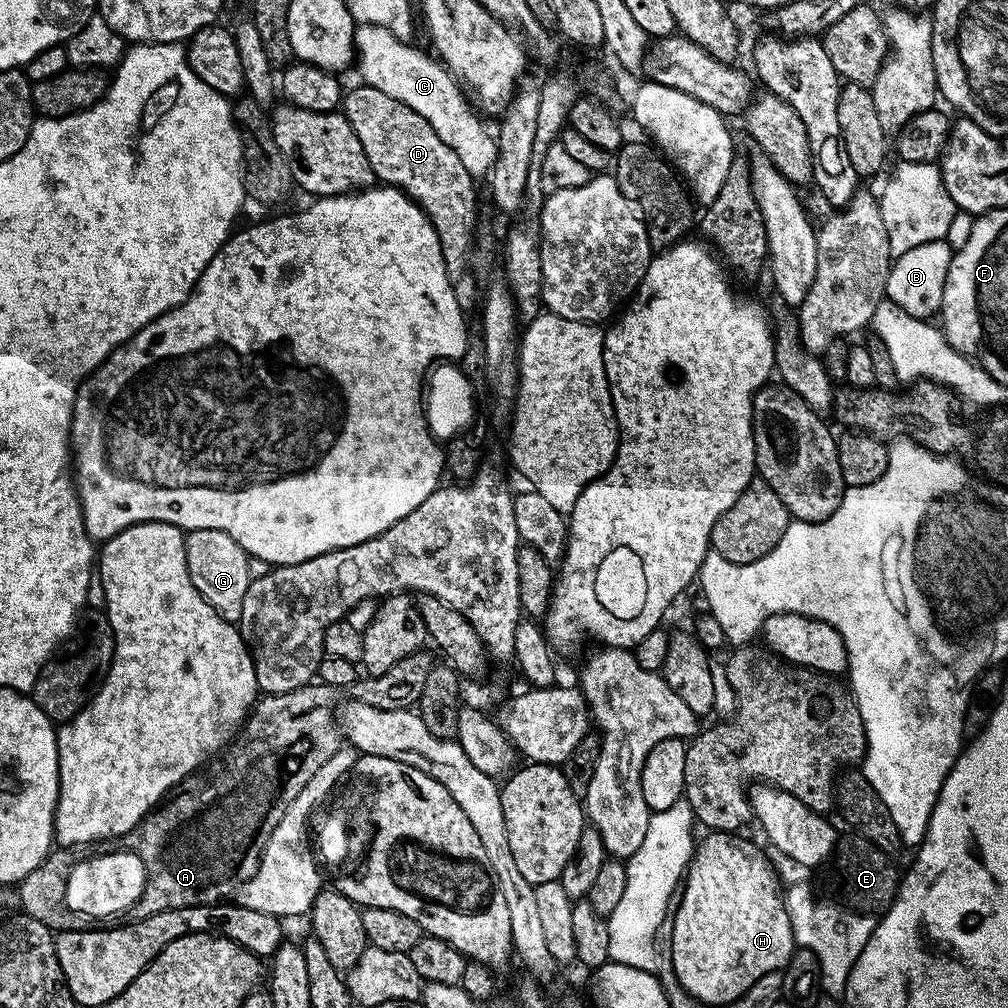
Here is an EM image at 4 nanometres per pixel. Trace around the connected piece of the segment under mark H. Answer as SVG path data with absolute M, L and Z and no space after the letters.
M709 831L705 840L695 845L692 862L688 866L687 873L682 881L684 893L681 896L680 905L677 908L677 914L673 919L673 966L674 974L677 975L681 986L696 1000L713 1006L721 1004L727 1006L734 1002L738 997L746 994L755 982L763 975L771 972L779 972L790 962L792 953L797 947L795 938L792 936L791 920L787 914L785 897L782 895L782 885L779 877L772 870L770 861L765 856L765 849L756 844L751 844L748 840L743 840L743 835L733 834L731 832Z

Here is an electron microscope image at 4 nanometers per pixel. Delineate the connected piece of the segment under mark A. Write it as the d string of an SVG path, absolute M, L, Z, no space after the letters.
M319 682L305 684L304 687L290 690L286 694L261 695L252 711L249 712L240 731L236 733L231 743L223 749L222 755L213 759L203 770L191 772L183 782L175 784L171 795L161 800L159 805L148 812L144 819L128 833L126 837L127 851L133 852L145 864L145 890L141 894L140 900L130 909L132 920L141 920L150 914L169 912L175 908L189 908L195 904L218 904L227 901L231 897L228 896L231 892L232 895L239 893L242 885L258 870L260 856L264 853L266 842L270 838L270 834L274 834L274 826L278 826L278 822L282 822L282 814L286 814L290 802L294 802L294 798L298 798L298 794L302 794L306 782L310 782L310 778L314 778L317 770L325 762L330 762L330 758L342 746L342 733L337 717L334 715L334 704L332 708L332 696L334 696L333 689L329 688L327 684Z

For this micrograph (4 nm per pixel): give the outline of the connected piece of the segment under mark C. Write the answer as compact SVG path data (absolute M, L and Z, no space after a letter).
M361 23L356 29L354 45L358 53L358 64L360 60L360 76L364 79L361 81L367 87L382 90L382 94L390 94L390 98L414 110L414 114L420 114L430 124L434 134L438 134L438 138L442 138L442 142L446 142L446 146L450 146L450 150L462 158L462 166L466 166L471 176L487 177L492 171L492 165L496 163L498 144L493 133L491 136L480 125L481 117L469 101L469 105L464 101L465 93L456 77L439 59L433 58L427 51L419 52L412 46L411 43L394 38L390 30L377 24Z

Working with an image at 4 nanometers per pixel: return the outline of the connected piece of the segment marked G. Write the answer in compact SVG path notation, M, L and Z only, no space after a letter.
M205 528L191 529L185 535L186 570L190 574L190 582L202 594L210 606L226 622L239 625L242 618L242 598L246 598L246 590L252 585L248 567L249 555L222 530L206 530Z

